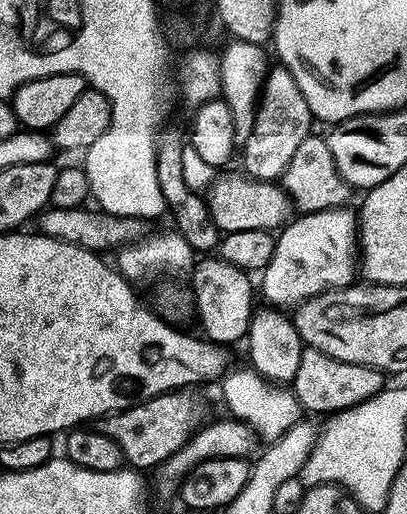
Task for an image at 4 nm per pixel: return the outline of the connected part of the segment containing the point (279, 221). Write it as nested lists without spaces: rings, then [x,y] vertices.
[[[239,171],[216,176],[205,200],[216,227],[224,234],[258,229],[279,231],[293,217],[291,199],[278,184],[255,180]]]

